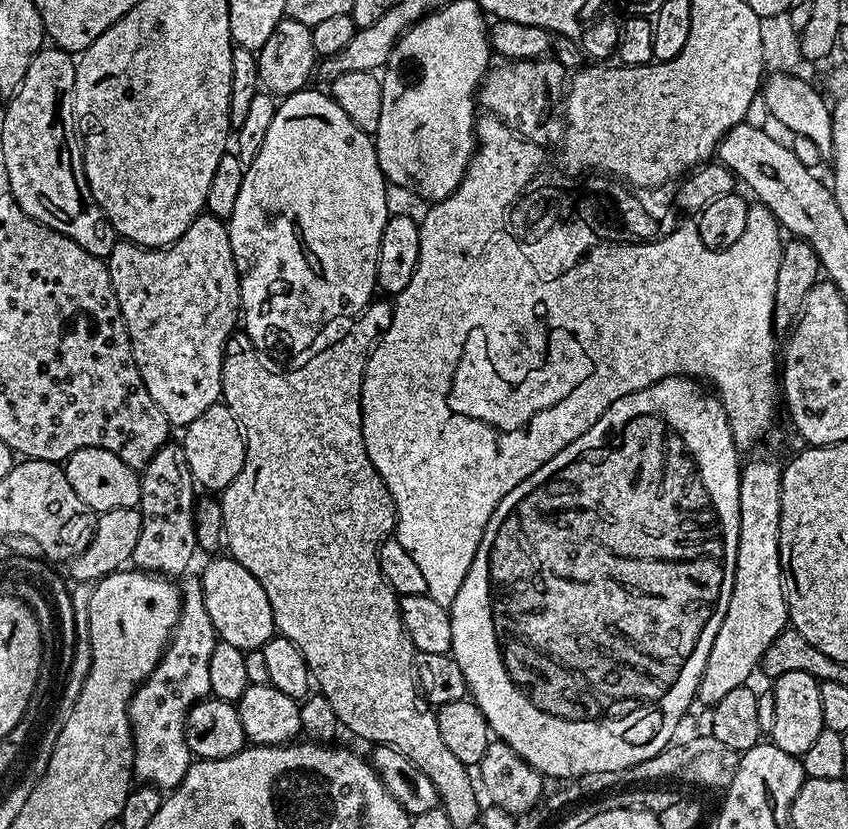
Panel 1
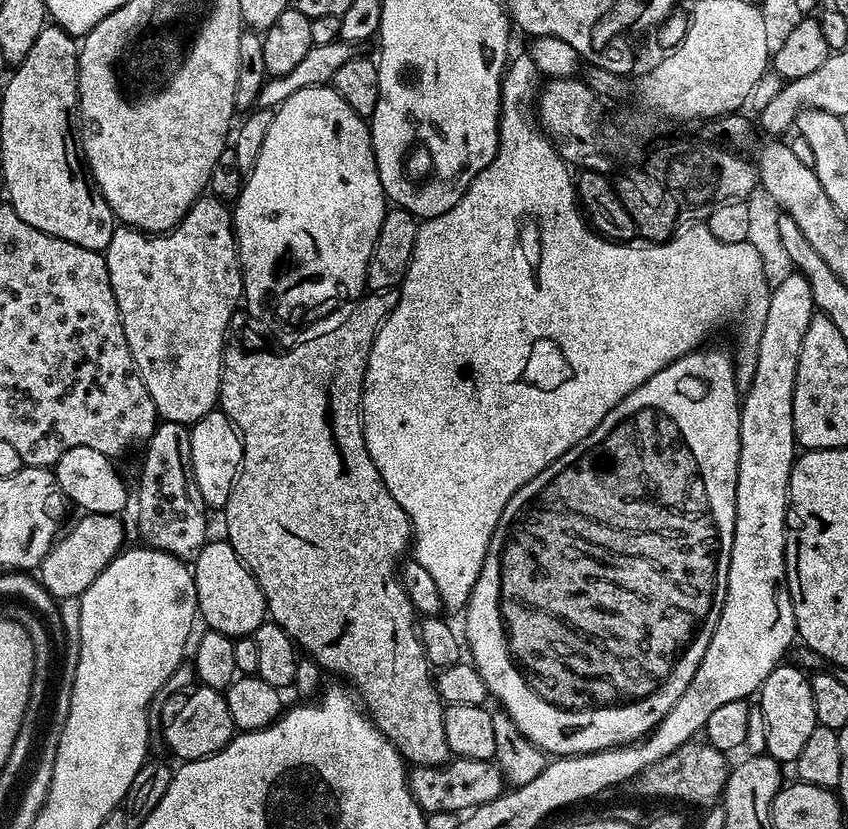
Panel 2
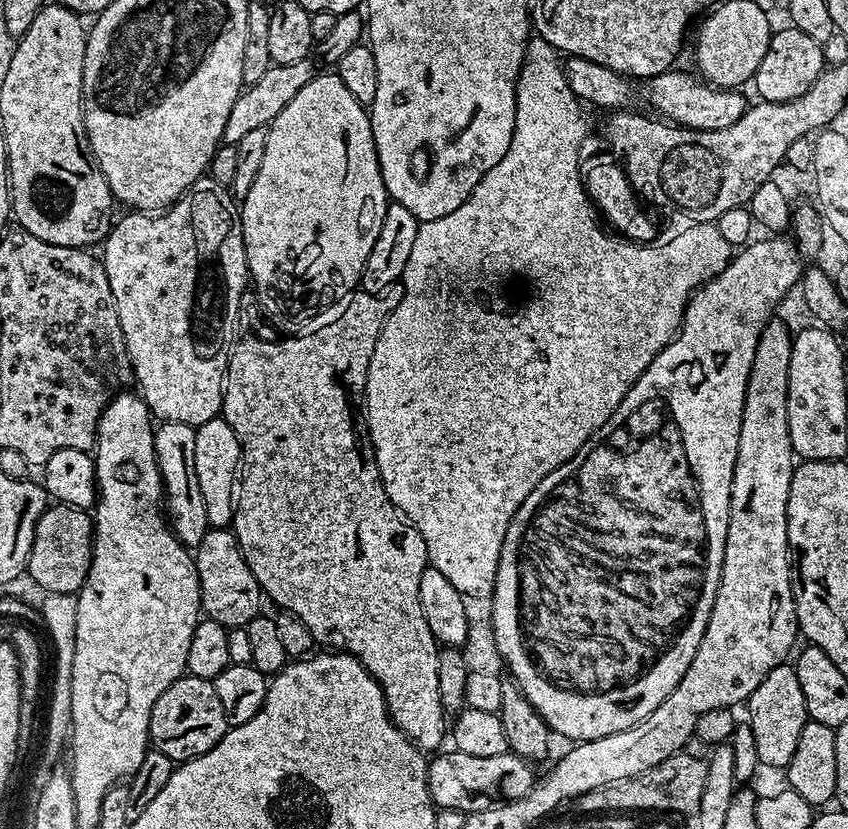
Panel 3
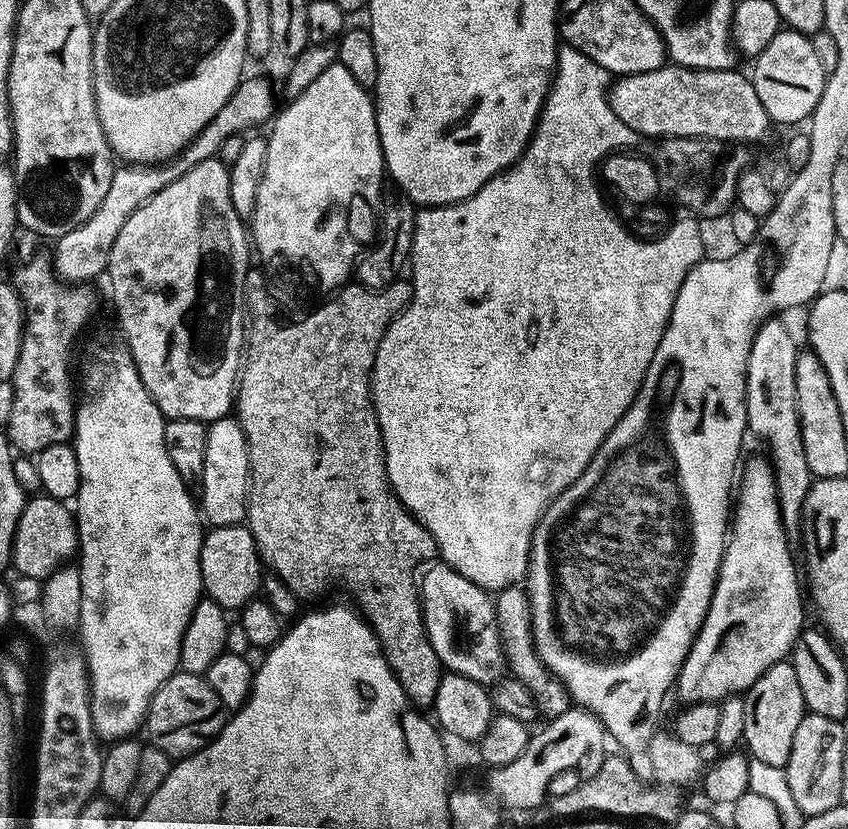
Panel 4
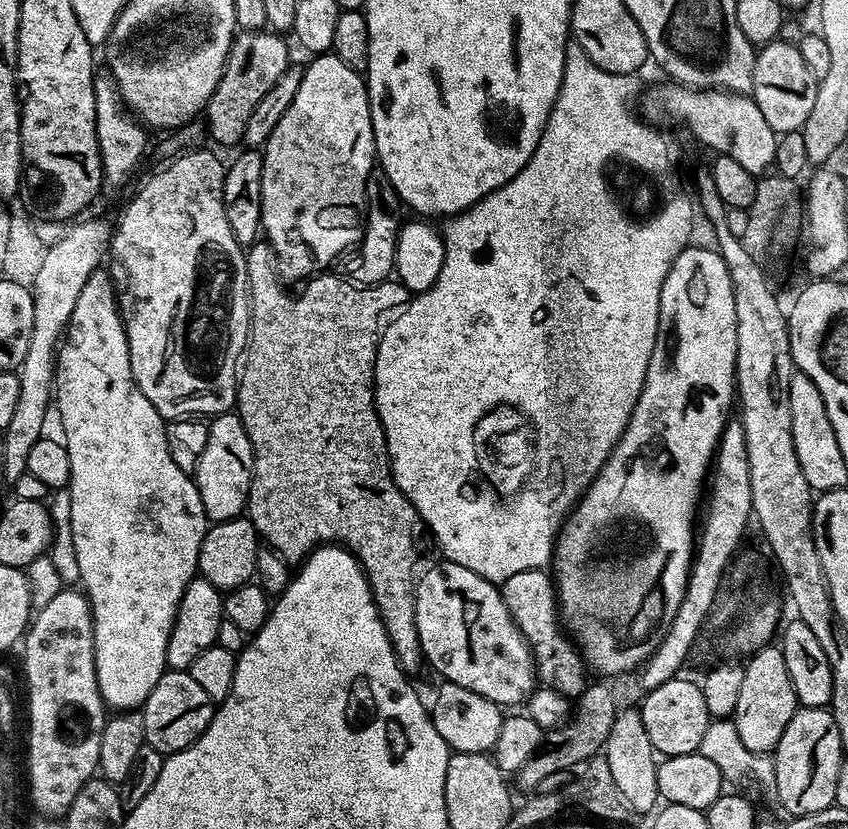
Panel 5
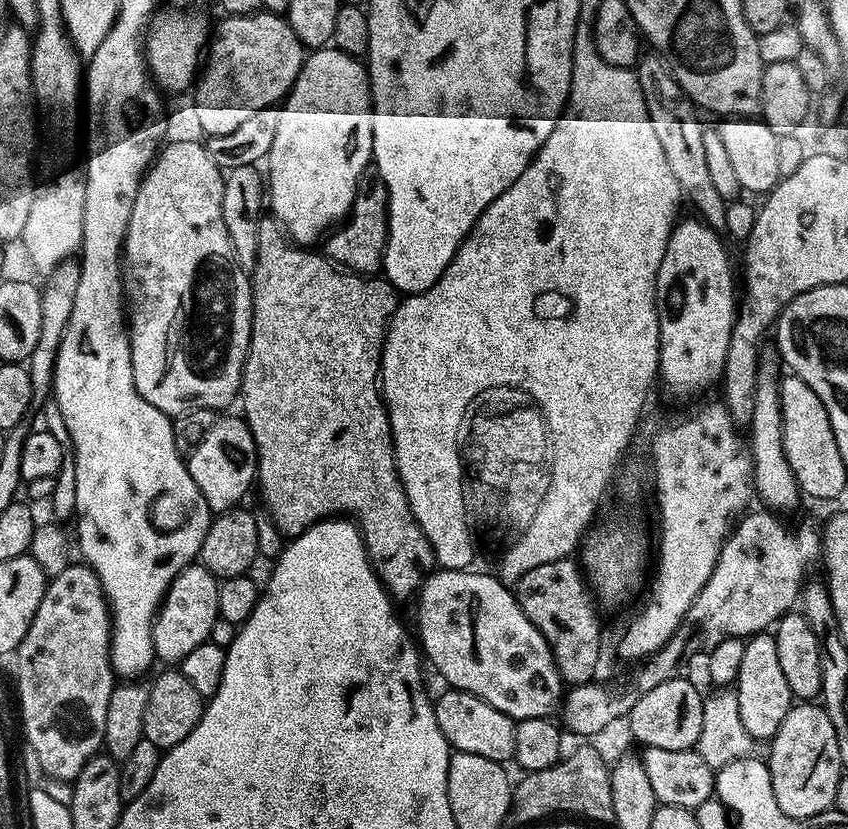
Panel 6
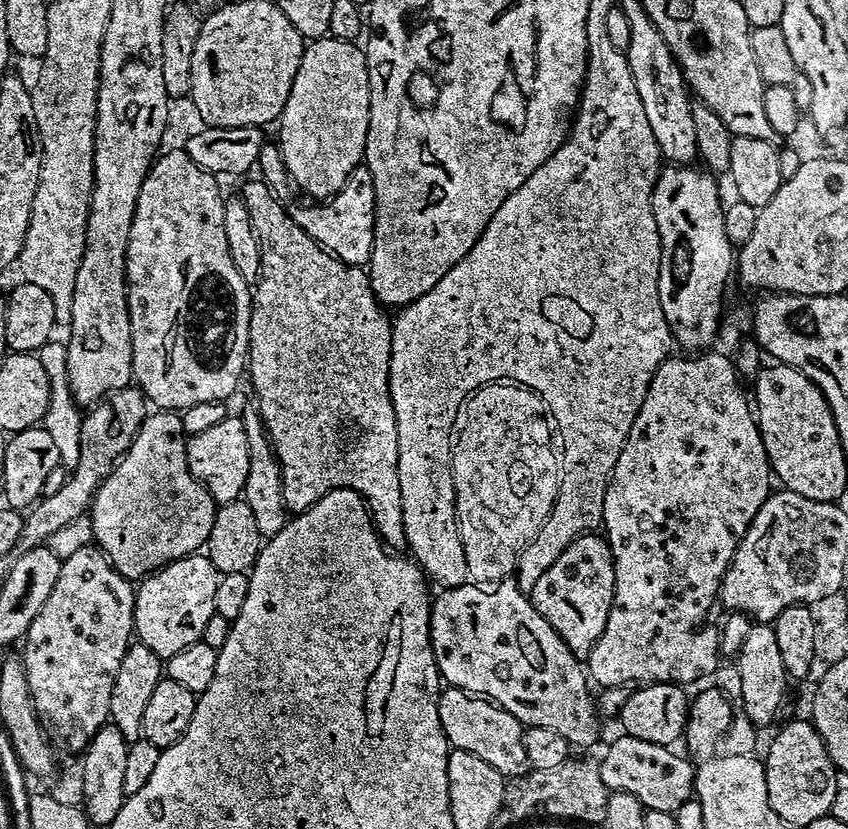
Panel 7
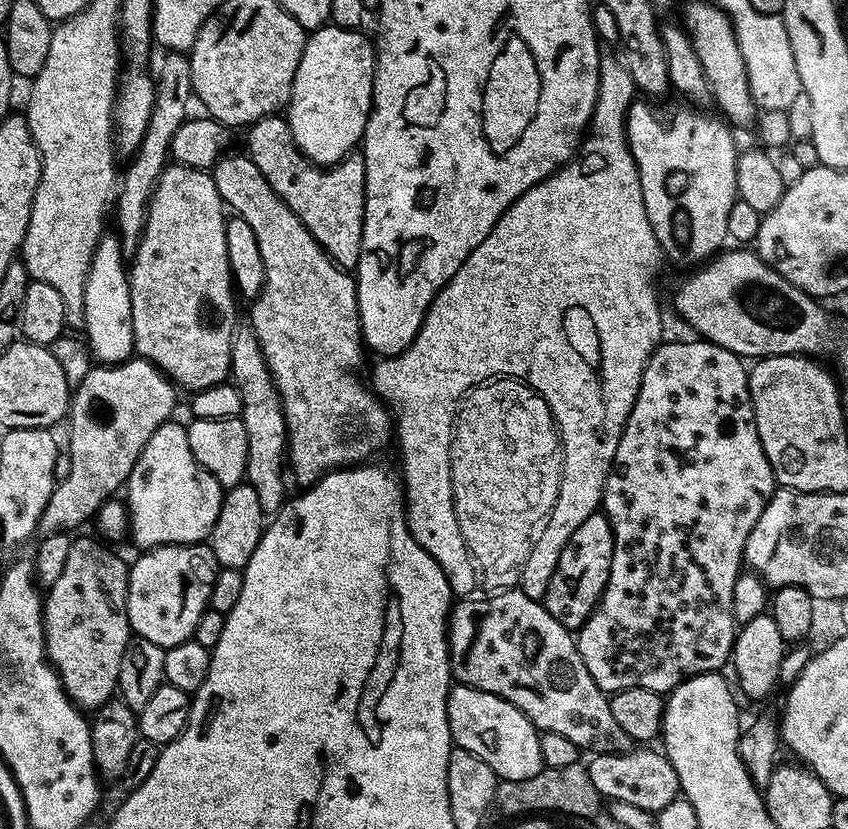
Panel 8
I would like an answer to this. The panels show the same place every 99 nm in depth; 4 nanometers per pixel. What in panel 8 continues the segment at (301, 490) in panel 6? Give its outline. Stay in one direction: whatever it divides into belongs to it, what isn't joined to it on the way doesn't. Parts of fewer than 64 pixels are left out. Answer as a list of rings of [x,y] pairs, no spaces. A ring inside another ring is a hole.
[[[225,154],[212,165],[213,182],[218,186],[220,199],[235,215],[241,216],[254,230],[258,238],[258,250],[262,250],[262,262],[266,278],[259,296],[251,301],[251,328],[262,346],[266,366],[282,402],[288,431],[286,460],[290,472],[296,475],[300,486],[311,486],[321,480],[327,472],[338,468],[359,466],[371,461],[375,452],[380,452],[394,436],[394,420],[389,409],[372,388],[368,389],[356,377],[356,367],[364,360],[366,345],[360,333],[360,311],[356,281],[325,254],[322,245],[312,237],[310,230],[302,226],[298,214],[274,194],[270,182],[254,166],[247,154],[232,156]]]

